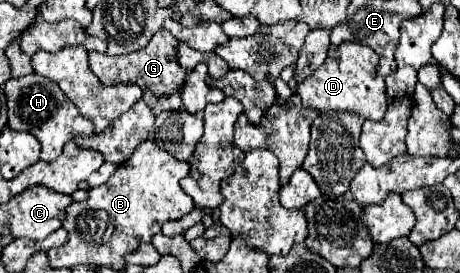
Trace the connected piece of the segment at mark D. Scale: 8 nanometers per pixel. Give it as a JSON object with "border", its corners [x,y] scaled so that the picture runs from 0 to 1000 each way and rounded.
{"border":[[[752,154],[713,176],[704,234],[678,264],[657,308],[648,308],[648,344],[670,396],[709,410],[709,403],[757,403],[796,425],[800,440],[830,440],[839,410],[839,308],[835,286],[817,264],[822,205],[809,176],[774,154]]]}

